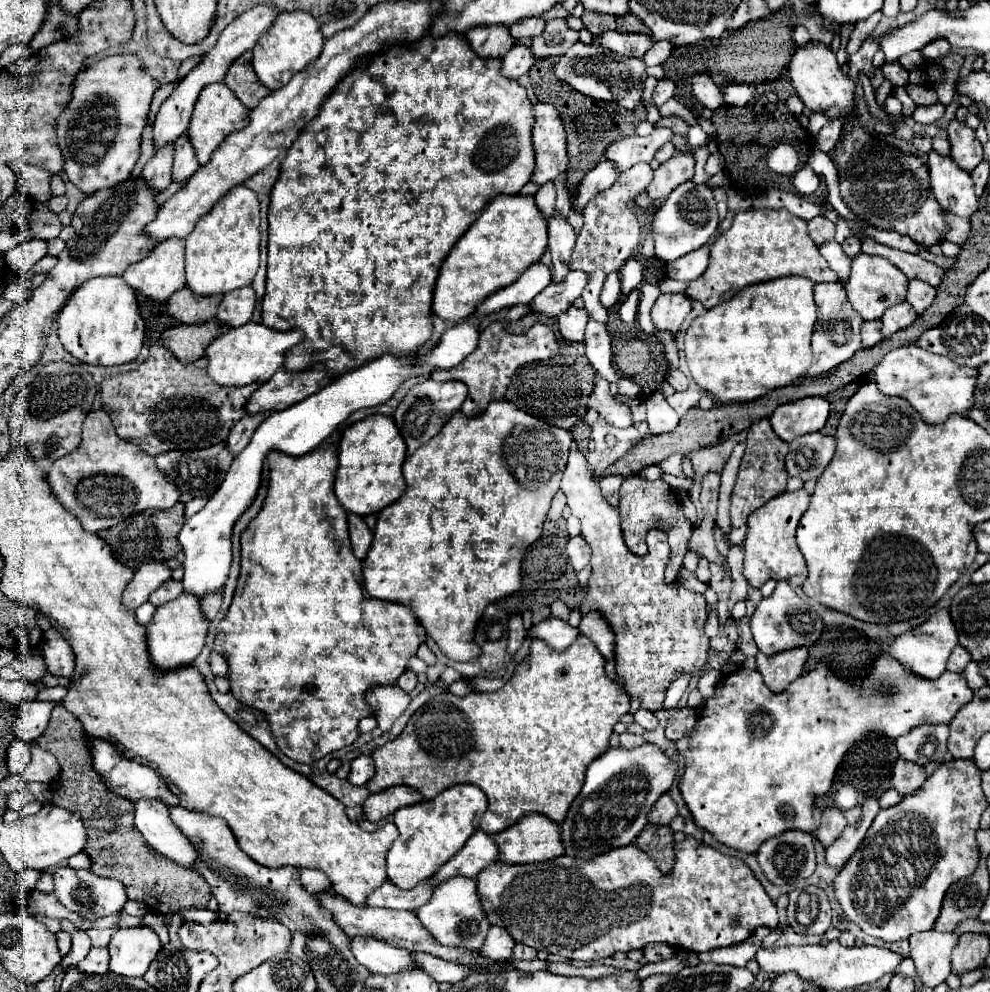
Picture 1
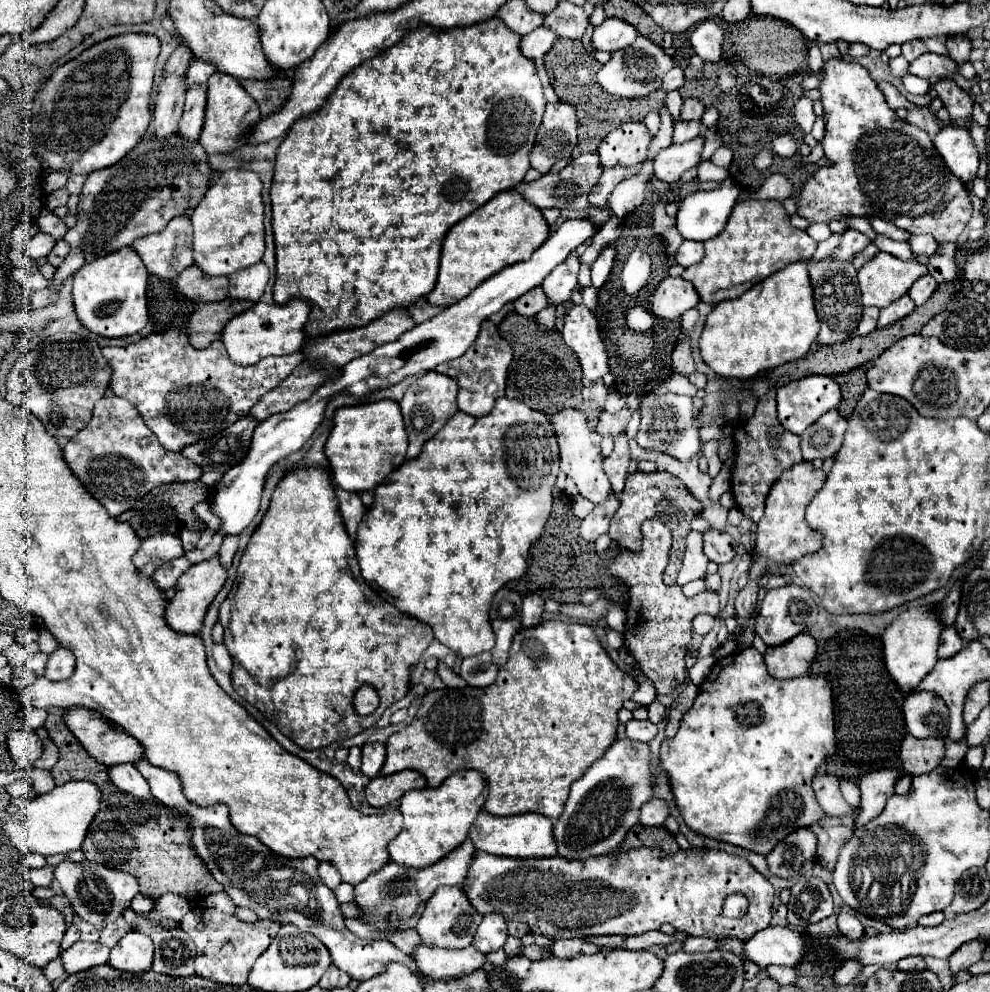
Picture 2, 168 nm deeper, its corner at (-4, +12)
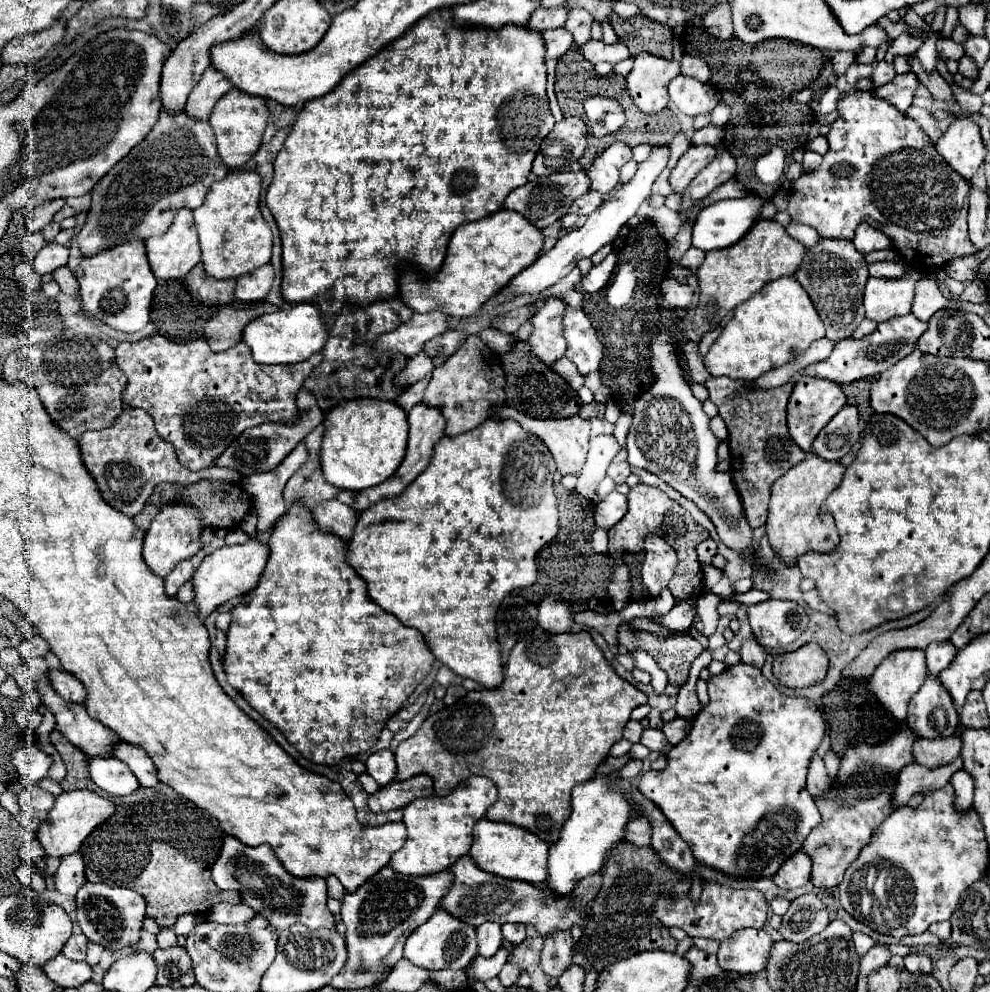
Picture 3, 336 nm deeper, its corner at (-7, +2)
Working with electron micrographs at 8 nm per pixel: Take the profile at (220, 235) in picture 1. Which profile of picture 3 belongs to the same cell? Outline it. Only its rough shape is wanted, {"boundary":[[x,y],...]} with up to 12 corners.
{"boundary":[[231,171],[193,211],[201,263],[235,279],[271,259],[261,177]]}

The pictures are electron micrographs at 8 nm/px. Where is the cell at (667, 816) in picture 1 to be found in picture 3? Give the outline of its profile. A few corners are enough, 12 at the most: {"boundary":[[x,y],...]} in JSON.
{"boundary":[[639,815],[629,821],[625,839],[647,847],[651,843],[649,819]]}

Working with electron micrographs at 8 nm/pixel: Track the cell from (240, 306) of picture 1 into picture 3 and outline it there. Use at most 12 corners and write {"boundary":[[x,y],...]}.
{"boundary":[[267,263],[237,277],[239,301],[261,301],[273,285],[273,267]]}

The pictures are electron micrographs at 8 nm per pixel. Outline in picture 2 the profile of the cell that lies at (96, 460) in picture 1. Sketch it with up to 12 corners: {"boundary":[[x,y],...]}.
{"boundary":[[102,397],[64,459],[112,517],[202,477],[138,409]]}

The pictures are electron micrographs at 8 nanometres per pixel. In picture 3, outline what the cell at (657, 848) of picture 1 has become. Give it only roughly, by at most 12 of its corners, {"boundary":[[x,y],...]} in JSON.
{"boundary":[[653,847],[611,849],[573,963],[599,973],[641,951],[675,951],[651,915],[691,877]]}

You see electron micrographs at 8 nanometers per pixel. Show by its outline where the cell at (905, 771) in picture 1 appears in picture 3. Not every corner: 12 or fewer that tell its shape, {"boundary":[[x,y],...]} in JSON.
{"boundary":[[959,735],[937,741],[917,739],[913,757],[935,769],[959,757]]}

